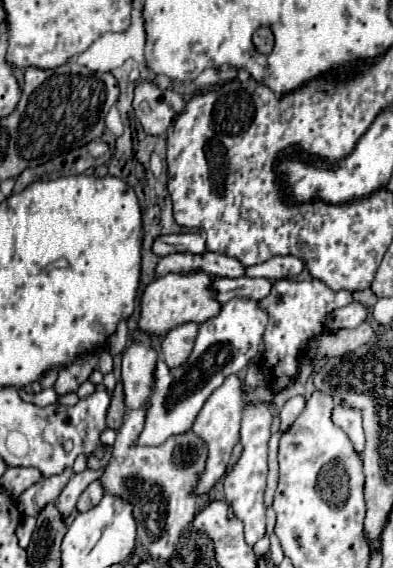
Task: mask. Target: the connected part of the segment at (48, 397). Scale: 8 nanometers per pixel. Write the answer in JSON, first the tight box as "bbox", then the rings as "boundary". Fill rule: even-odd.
{"bbox":[17,387,57,407],"boundary":[[[53,387],[48,389],[43,389],[39,393],[29,393],[25,389],[17,389],[19,395],[24,401],[28,403],[35,403],[35,405],[39,405],[41,407],[45,407],[49,404],[56,403],[57,401],[57,394]]]}

